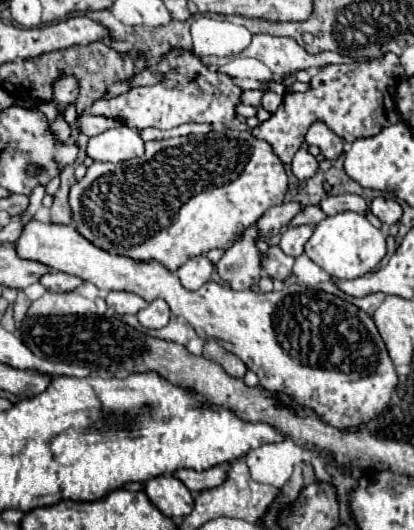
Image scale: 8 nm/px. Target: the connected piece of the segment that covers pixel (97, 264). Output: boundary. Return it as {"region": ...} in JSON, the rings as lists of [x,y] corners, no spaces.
{"region":[[[36,219],[26,223],[22,237],[16,241],[16,251],[22,259],[40,261],[52,271],[76,275],[100,289],[136,293],[146,301],[162,297],[170,305],[170,311],[174,315],[184,317],[194,327],[198,337],[202,337],[204,341],[226,341],[222,345],[230,353],[240,357],[246,367],[258,375],[264,389],[284,391],[292,395],[300,405],[314,409],[328,425],[334,425],[338,429],[356,429],[362,421],[374,419],[378,413],[384,413],[392,405],[392,393],[398,385],[398,377],[372,317],[336,295],[302,285],[284,285],[280,291],[272,293],[252,293],[250,289],[234,291],[228,285],[220,285],[214,281],[208,281],[198,291],[188,291],[182,287],[180,279],[158,261],[136,261],[124,255],[108,253],[92,245],[86,237],[80,237],[80,233],[76,233],[76,227],[72,225],[46,225]]]}

